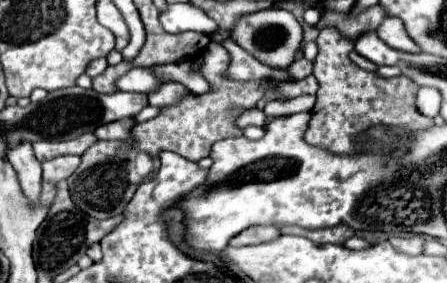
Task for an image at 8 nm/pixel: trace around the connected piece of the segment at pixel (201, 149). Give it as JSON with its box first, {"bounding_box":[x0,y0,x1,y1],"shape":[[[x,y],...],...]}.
{"bounding_box":[68,42,318,218],"shape":[[[210,42],[204,50],[204,64],[202,64],[202,76],[210,84],[208,94],[188,94],[178,104],[160,108],[160,114],[156,118],[150,118],[146,122],[134,124],[130,134],[134,138],[134,144],[128,148],[128,142],[120,140],[98,140],[94,142],[84,154],[82,162],[68,178],[70,196],[76,202],[80,210],[86,214],[92,214],[94,218],[110,218],[122,214],[124,206],[136,192],[136,188],[152,176],[154,170],[158,170],[158,154],[164,150],[176,152],[192,162],[198,162],[200,158],[206,158],[210,154],[210,148],[214,142],[230,138],[230,136],[242,136],[242,130],[236,126],[236,118],[248,110],[254,108],[258,100],[266,96],[268,90],[278,90],[284,96],[296,98],[302,94],[316,94],[318,82],[314,76],[308,76],[298,82],[282,82],[276,78],[260,78],[260,80],[232,80],[226,76],[230,64],[230,54],[226,48],[222,48],[218,42]]]}

